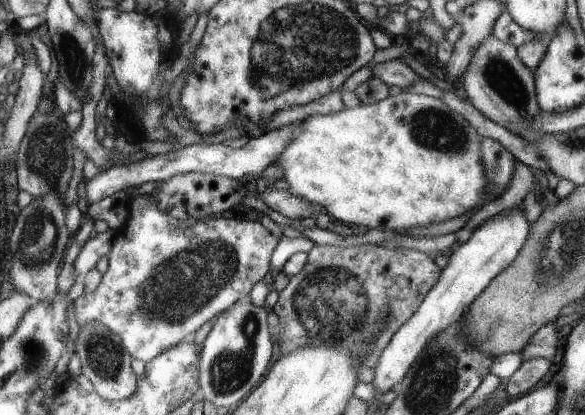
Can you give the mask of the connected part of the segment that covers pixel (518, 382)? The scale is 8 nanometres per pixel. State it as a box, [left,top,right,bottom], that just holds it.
[506,358,551,399]

